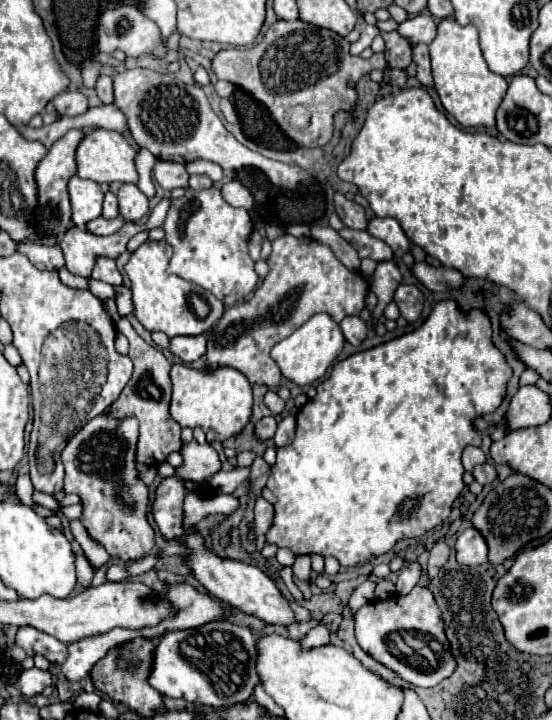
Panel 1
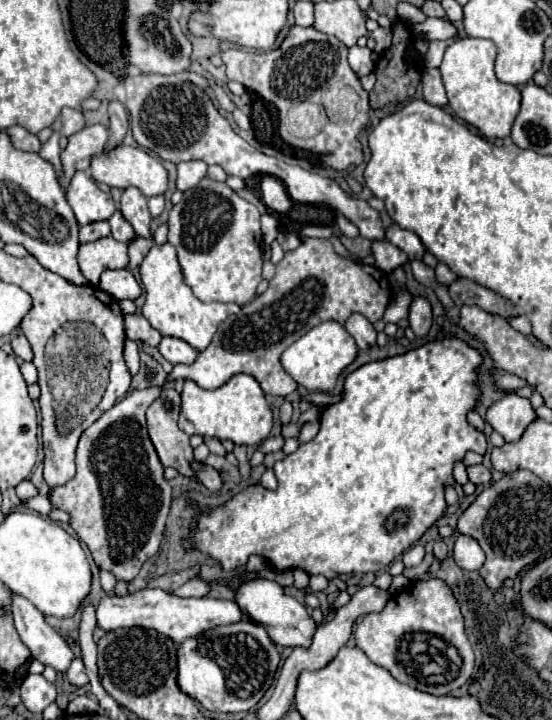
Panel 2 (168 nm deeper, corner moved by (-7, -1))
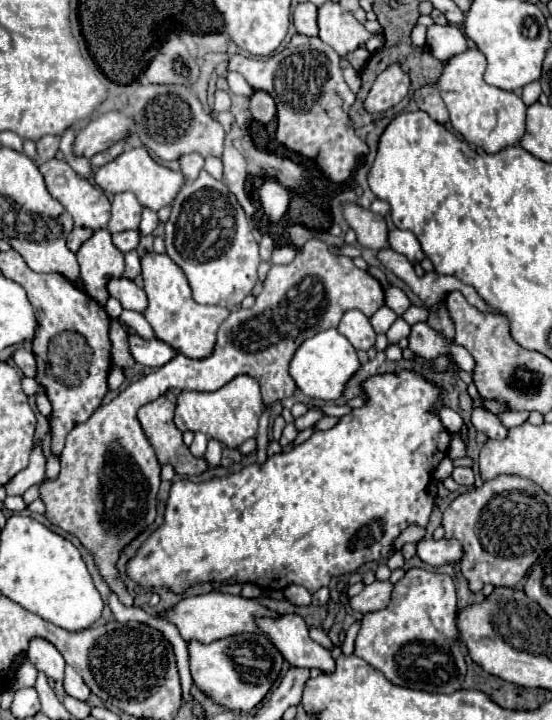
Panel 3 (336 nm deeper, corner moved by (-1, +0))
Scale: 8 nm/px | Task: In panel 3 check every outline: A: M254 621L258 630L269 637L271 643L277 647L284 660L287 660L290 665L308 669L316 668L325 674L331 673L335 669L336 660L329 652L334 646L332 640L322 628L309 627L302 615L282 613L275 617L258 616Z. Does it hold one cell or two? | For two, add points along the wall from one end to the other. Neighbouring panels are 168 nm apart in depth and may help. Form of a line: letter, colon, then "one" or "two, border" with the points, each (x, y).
A: two, border (309, 627), (307, 629), (308, 634), (328, 650)

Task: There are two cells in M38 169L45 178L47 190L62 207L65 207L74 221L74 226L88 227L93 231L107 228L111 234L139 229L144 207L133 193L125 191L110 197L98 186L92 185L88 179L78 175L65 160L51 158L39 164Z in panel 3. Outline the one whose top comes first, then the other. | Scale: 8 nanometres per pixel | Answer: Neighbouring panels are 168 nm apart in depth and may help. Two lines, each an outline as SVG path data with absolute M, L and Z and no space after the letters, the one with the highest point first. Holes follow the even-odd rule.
M51 158L38 165L40 173L45 178L45 183L49 193L65 207L67 213L71 215L74 226L88 227L93 231L103 229L108 226L111 212L111 197L105 194L102 189L92 185L88 179L77 174L71 165L65 160Z
M125 191L111 195L111 212L106 228L111 234L138 230L143 208L133 193Z

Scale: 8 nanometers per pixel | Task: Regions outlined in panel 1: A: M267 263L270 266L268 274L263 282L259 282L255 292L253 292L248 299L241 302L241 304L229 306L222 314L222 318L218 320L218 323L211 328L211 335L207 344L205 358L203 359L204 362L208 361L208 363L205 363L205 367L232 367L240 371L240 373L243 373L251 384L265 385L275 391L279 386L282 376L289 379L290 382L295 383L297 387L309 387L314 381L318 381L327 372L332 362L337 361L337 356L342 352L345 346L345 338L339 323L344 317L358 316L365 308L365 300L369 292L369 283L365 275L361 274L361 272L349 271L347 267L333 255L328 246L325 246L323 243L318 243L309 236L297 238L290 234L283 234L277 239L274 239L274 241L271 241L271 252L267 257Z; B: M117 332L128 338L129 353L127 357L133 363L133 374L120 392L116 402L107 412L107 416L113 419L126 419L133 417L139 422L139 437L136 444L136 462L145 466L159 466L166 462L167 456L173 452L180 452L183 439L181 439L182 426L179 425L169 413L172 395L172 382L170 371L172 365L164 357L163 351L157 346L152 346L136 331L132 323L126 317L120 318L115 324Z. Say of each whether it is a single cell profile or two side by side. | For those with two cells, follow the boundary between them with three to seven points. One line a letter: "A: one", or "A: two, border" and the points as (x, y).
A: two, border (338, 324), (326, 312), (316, 312), (282, 338), (271, 349), (270, 356), (283, 375)
B: one

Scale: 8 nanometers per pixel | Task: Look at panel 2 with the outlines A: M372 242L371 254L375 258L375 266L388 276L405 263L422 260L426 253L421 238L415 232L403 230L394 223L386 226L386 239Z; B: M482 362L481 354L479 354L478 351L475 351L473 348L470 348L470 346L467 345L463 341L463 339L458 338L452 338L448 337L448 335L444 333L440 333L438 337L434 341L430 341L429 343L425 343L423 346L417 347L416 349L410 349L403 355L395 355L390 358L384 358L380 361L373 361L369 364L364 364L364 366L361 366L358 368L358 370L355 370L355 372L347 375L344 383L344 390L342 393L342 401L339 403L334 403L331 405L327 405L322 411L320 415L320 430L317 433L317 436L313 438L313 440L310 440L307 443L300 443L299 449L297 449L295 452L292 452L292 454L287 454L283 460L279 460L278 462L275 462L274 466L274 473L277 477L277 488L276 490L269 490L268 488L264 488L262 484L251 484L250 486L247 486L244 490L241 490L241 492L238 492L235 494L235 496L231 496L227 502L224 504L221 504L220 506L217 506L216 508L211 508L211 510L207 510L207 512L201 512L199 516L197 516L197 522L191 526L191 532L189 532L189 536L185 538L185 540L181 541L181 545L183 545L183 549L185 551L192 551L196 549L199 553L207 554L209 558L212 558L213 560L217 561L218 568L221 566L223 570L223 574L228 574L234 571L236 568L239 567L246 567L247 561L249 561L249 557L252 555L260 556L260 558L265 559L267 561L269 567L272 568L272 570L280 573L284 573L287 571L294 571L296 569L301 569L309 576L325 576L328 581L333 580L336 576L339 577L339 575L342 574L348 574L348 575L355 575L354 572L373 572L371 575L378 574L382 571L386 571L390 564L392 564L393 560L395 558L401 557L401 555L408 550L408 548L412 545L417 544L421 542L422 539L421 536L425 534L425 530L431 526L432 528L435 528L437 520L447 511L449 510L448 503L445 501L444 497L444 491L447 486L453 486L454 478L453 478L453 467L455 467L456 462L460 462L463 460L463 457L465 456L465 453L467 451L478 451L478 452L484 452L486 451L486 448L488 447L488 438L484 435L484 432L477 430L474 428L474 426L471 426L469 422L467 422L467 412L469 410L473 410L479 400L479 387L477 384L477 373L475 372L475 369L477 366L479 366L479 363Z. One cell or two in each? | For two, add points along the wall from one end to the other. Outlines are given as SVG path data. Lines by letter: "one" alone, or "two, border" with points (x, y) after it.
A: two, border (386, 239), (396, 245), (409, 261)
B: one

